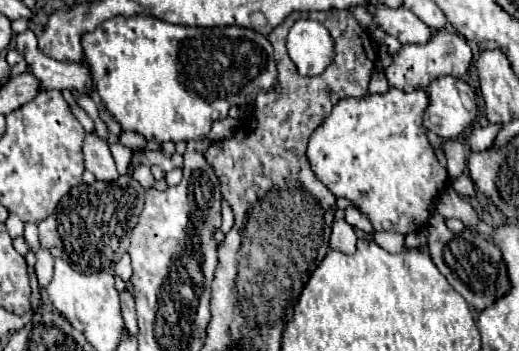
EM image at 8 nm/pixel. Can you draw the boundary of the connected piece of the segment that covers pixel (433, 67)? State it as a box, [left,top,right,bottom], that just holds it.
[384,30,472,92]

